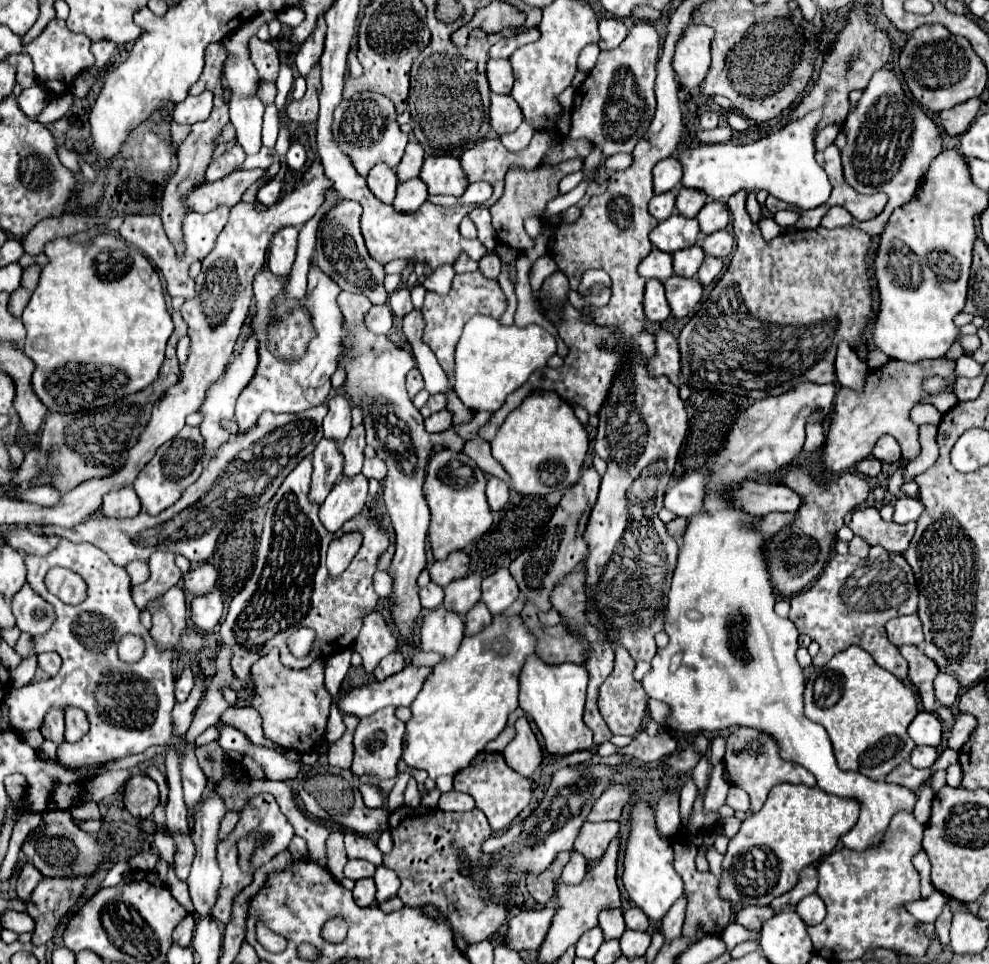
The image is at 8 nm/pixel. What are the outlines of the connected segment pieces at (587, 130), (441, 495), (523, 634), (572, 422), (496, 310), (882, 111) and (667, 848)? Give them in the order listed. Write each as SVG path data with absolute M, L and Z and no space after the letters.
M638 22L630 28L630 34L618 48L600 52L590 76L576 90L570 138L592 140L592 144L598 146L604 156L618 152L630 154L646 134L656 112L654 80L658 50L660 38L654 26L648 22Z
M444 448L432 456L424 482L424 498L430 508L428 540L436 560L444 560L450 552L466 548L474 538L482 536L492 526L494 518L484 496L484 486L486 474L476 466L472 458L464 456L462 452Z
M502 614L494 616L486 630L474 634L472 638L464 638L454 658L444 658L434 666L434 674L426 680L426 686L412 702L412 718L406 722L402 760L410 768L426 770L428 778L432 780L442 774L456 776L460 770L464 770L490 740L498 738L510 712L518 708L518 674L526 662L526 654L534 654L534 642L534 634L530 634L520 616Z
M544 390L542 394L530 394L522 400L518 408L514 408L504 424L498 428L494 440L490 442L492 456L506 468L506 472L512 478L512 488L520 494L550 494L554 490L566 490L572 484L576 484L582 462L588 452L588 434L580 420L574 414L574 408L562 400L556 392Z
M470 272L470 274L456 274L452 280L452 288L446 296L440 296L436 292L428 292L422 314L426 320L426 330L422 336L422 342L430 346L430 350L436 354L440 366L444 372L450 376L450 370L454 368L454 348L456 342L462 334L464 324L474 316L474 314L486 314L486 316L496 316L500 318L506 310L506 296L500 290L498 282L488 282L482 278L480 272Z
M878 70L868 88L864 90L858 108L848 114L842 132L848 136L848 142L842 150L844 164L844 180L858 190L860 194L876 194L886 192L888 202L884 210L866 222L856 220L842 206L832 206L822 218L820 226L838 228L838 226L858 226L866 230L870 236L880 236L890 214L912 200L918 184L930 168L930 162L942 152L942 138L938 126L916 106L914 100L908 100L898 78L892 70Z
M636 800L632 808L632 832L626 844L624 854L624 874L622 884L630 896L630 900L654 922L660 922L670 906L684 894L684 882L678 872L672 868L672 846L666 842L656 828L654 808L646 800Z

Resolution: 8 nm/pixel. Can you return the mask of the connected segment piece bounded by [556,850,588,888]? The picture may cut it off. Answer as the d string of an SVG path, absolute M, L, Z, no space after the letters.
M572 850L572 860L566 864L560 878L556 880L556 888L558 888L558 884L580 884L584 874L586 874L586 868L588 868L586 858Z

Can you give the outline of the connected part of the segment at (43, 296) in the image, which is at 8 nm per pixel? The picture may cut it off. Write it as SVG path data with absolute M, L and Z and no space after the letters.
M100 234L88 248L68 238L56 238L46 244L44 254L50 262L42 268L40 282L22 314L28 332L24 354L36 364L32 374L36 396L54 412L80 412L106 406L150 386L158 378L166 342L174 330L160 276L152 264L112 234Z

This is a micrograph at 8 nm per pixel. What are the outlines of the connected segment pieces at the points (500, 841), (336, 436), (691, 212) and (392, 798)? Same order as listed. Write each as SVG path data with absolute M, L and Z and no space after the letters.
M504 832L502 836L492 836L492 838L488 838L486 840L486 844L482 844L482 852L496 852L496 850L500 850L506 842L510 842L510 832Z
M336 394L330 402L328 402L328 414L324 418L324 438L334 440L336 444L342 444L346 440L346 436L350 434L352 428L352 420L350 420L350 410L352 404L344 394Z
M680 186L676 190L676 212L684 218L694 218L700 212L700 208L706 204L706 198L708 196L702 190Z
M400 773L398 775L398 781L389 793L388 810L394 812L396 809L404 804L404 791L407 787L407 783L411 778L408 773Z

